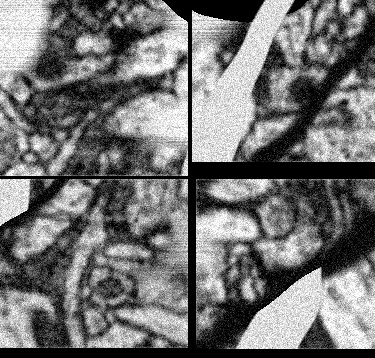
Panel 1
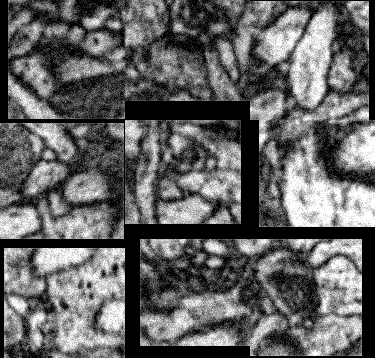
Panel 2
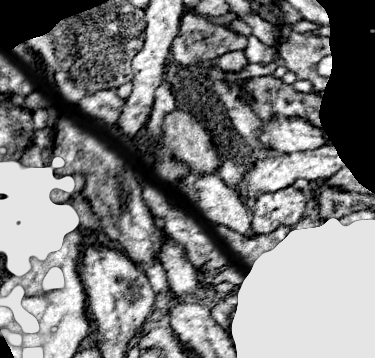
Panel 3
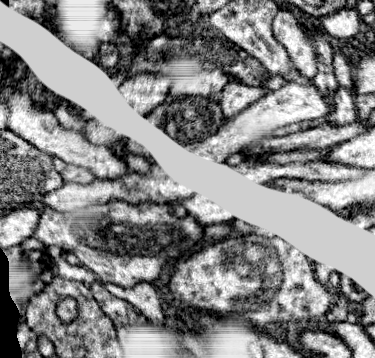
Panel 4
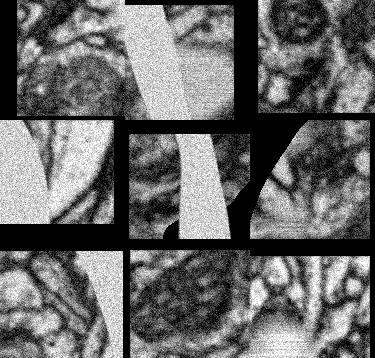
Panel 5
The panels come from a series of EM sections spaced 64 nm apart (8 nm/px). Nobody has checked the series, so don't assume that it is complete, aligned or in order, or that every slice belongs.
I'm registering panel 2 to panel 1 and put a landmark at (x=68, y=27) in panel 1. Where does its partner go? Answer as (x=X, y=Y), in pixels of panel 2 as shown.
(x=80, y=26)

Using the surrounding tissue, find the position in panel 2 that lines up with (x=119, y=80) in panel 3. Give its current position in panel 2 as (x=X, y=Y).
(x=40, y=152)

